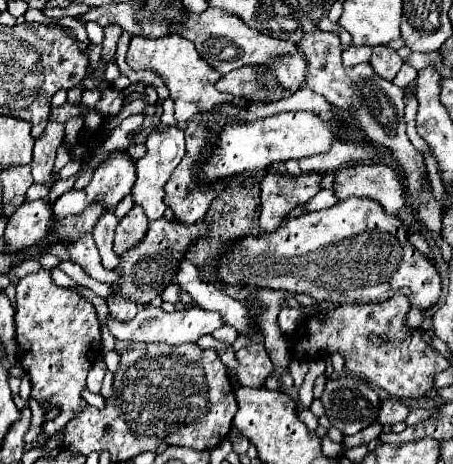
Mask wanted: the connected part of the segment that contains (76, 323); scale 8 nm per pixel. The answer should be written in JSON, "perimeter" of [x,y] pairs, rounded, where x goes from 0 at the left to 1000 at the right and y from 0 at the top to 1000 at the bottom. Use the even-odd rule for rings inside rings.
{"perimeter":[[[102,580],[49,597],[35,627],[40,782],[71,821],[71,860],[102,873],[106,886],[132,886],[119,903],[93,916],[97,933],[119,938],[194,877],[181,860],[181,843],[190,838],[194,800],[225,752],[221,692],[199,649],[163,623],[124,614]]]}

